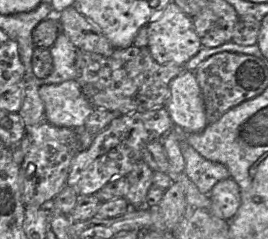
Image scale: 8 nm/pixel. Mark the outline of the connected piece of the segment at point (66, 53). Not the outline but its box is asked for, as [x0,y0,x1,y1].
[40,32,77,85]

